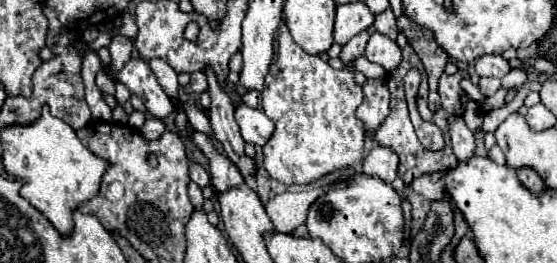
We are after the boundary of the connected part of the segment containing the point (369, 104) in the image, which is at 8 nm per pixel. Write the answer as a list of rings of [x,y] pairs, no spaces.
[[[367,80],[363,86],[365,100],[357,108],[357,118],[363,122],[367,134],[373,134],[389,114],[389,90],[385,80]]]

